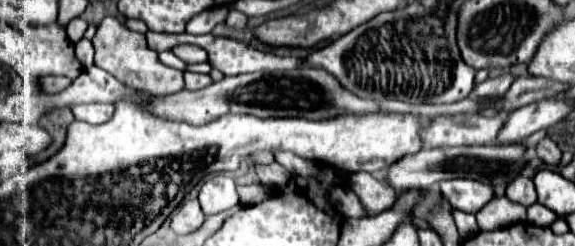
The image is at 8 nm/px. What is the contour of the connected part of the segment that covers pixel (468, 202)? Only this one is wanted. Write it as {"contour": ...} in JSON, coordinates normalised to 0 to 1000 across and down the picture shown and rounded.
{"contour":[[[819,728],[770,736],[763,744],[763,776],[784,825],[784,841],[812,866],[830,866],[857,809],[857,760]]]}

